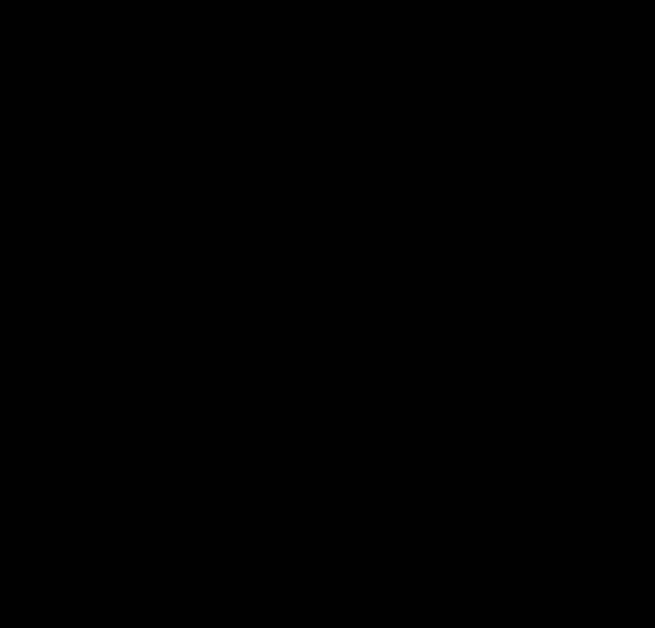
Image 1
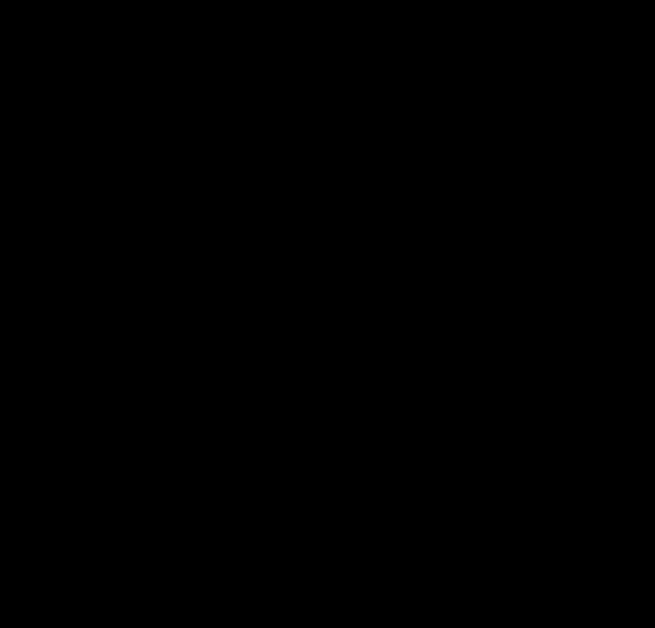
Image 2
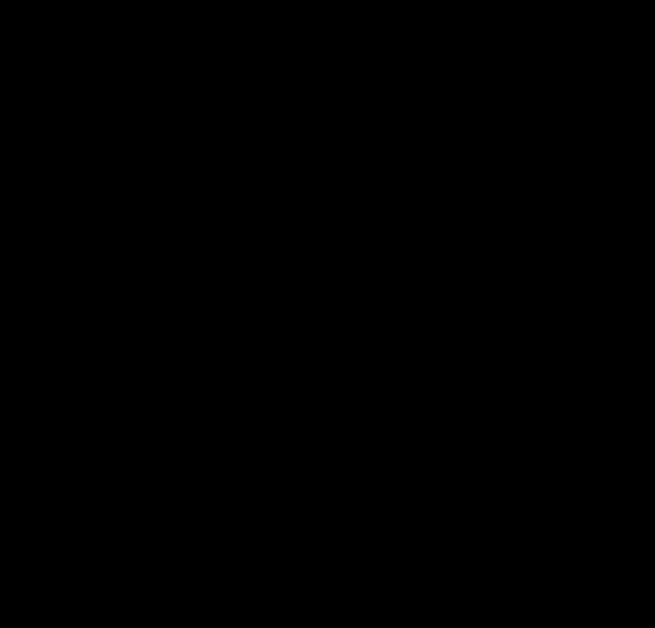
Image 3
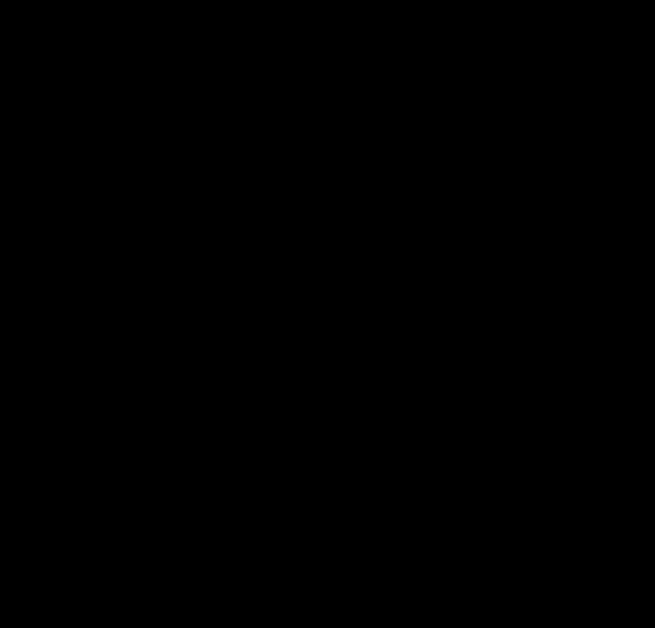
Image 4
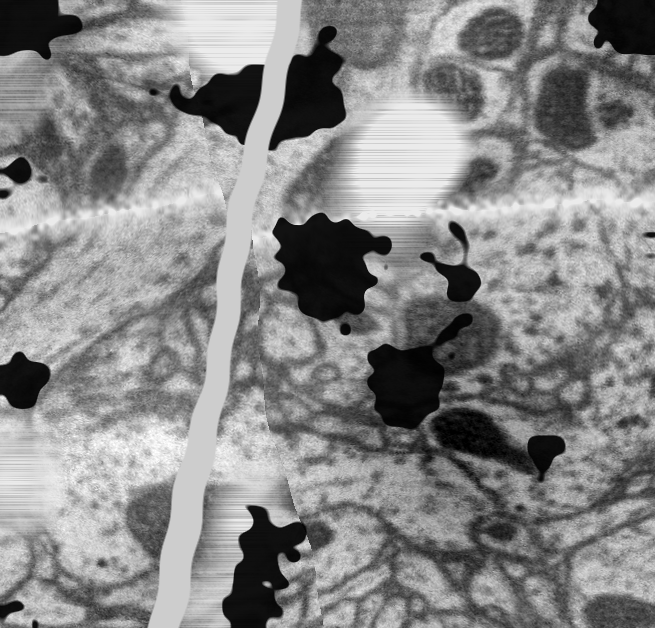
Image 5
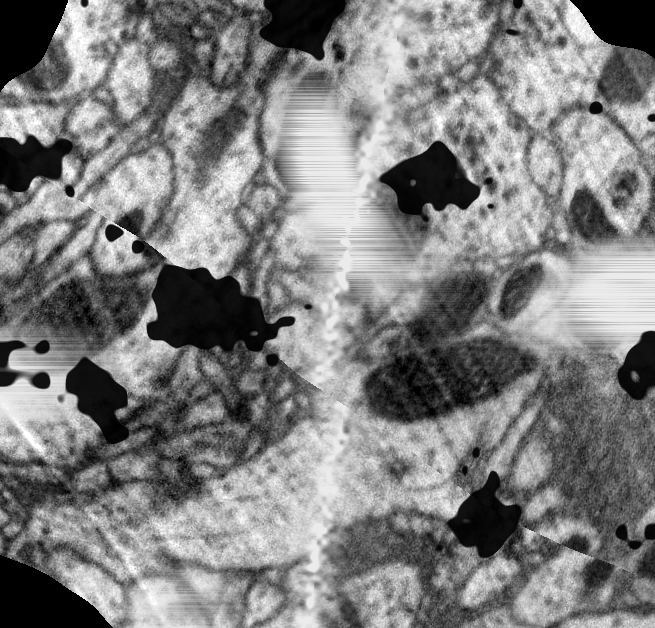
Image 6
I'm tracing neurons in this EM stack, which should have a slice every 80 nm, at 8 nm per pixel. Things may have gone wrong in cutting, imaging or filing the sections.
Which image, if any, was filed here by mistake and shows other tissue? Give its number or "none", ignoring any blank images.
none

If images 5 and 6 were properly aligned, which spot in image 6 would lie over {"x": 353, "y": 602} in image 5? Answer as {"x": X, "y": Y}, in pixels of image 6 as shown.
{"x": 80, "y": 166}

